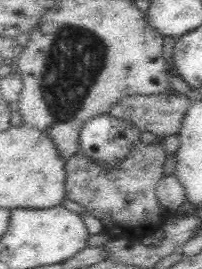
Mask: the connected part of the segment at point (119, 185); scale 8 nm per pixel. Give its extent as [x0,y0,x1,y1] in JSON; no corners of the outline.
[64,140,167,240]

